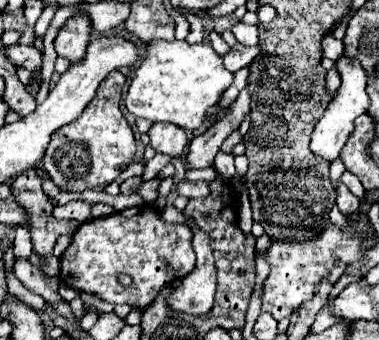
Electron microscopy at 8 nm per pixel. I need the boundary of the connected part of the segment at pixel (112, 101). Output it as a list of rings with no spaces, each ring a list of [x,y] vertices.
[[[112,71],[98,91],[92,103],[84,109],[84,115],[68,127],[60,127],[52,135],[52,143],[44,155],[44,167],[52,181],[64,191],[86,191],[86,189],[106,189],[116,177],[118,171],[126,169],[136,155],[136,139],[132,127],[120,111],[120,99],[126,77],[120,71]]]

